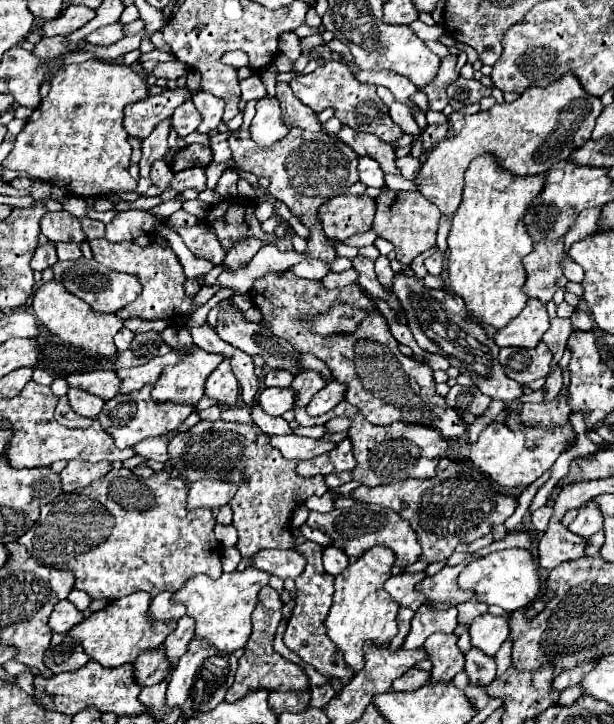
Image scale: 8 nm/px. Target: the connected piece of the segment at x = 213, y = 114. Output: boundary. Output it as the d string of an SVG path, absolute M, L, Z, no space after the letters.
M198 90L194 96L192 96L192 102L196 106L196 110L202 114L202 122L198 126L196 132L202 132L202 134L208 134L210 130L214 130L220 120L222 120L222 108L224 108L224 102L212 94L206 94L204 90Z

